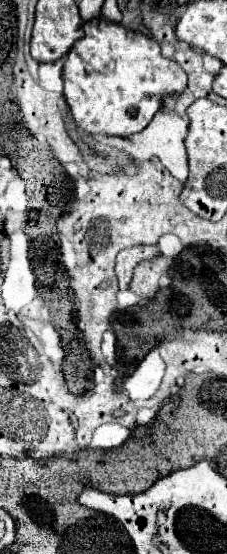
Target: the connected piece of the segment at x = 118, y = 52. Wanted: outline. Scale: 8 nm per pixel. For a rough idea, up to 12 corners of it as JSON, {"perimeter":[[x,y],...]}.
{"perimeter":[[105,18],[63,64],[75,122],[133,136],[187,82],[141,32]]}

